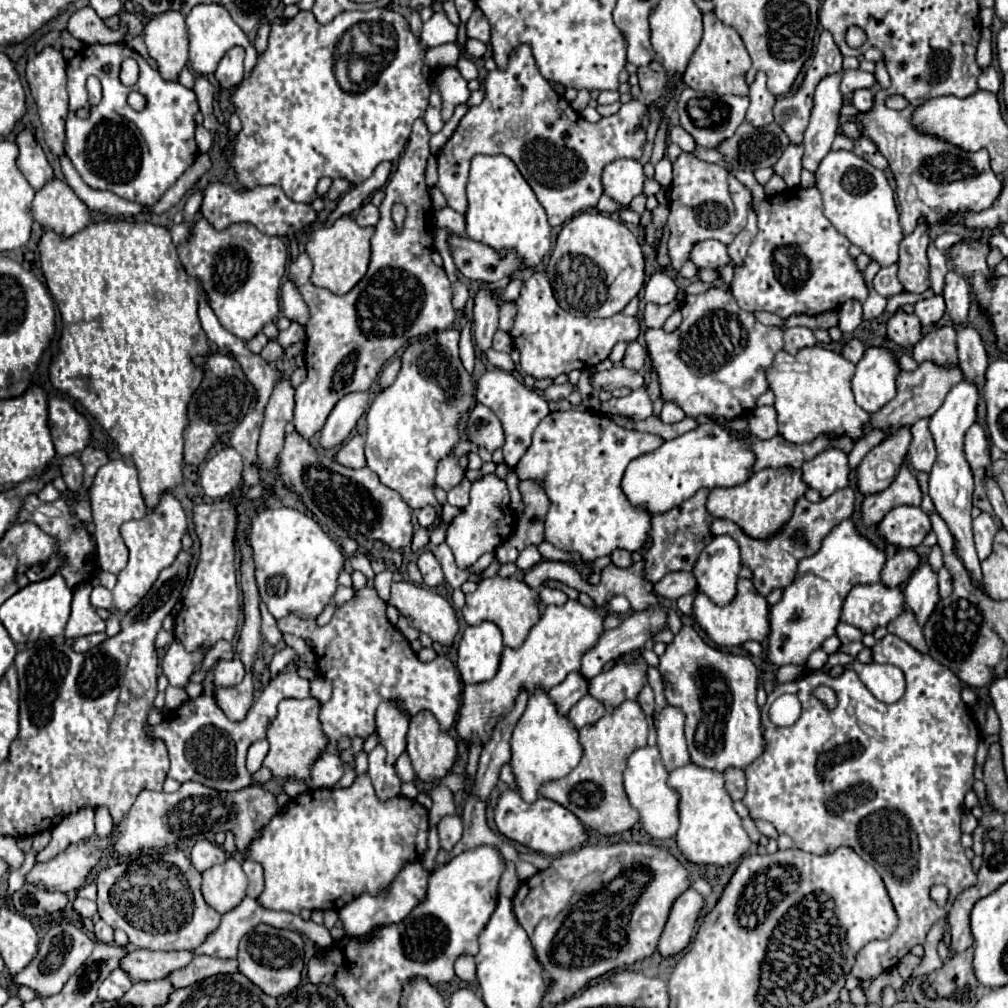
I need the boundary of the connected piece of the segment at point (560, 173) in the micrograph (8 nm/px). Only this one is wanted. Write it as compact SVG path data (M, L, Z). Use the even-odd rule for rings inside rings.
M518 44L510 52L506 70L496 68L494 72L488 72L484 86L484 102L466 112L454 136L438 152L438 188L448 206L460 214L466 212L468 168L476 154L508 156L534 190L552 226L562 226L578 212L596 206L602 196L600 174L608 162L640 158L644 130L642 134L628 134L628 130L640 122L646 114L646 106L638 100L630 100L622 104L616 114L590 124L552 90L548 80L540 74L528 44ZM496 142L502 142L502 148L498 148Z

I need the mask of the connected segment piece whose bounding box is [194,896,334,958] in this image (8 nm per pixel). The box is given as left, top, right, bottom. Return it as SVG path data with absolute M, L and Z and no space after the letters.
M246 896L234 910L230 910L230 912L226 912L226 914L222 916L218 928L206 936L206 940L194 950L194 954L196 954L196 956L202 956L202 954L204 954L204 956L212 956L212 958L236 958L236 950L238 950L240 938L242 938L244 934L248 934L248 930L252 930L252 926L256 926L256 924L260 924L260 922L270 924L270 926L276 926L276 928L286 928L286 930L296 930L296 932L300 932L300 934L306 934L310 940L314 940L314 942L316 942L318 946L322 946L322 948L328 948L328 946L334 942L332 936L330 936L330 932L328 932L328 928L326 928L324 924L318 926L318 924L312 922L312 920L302 920L300 916L288 914L288 912L264 910L256 900L252 900L252 898Z

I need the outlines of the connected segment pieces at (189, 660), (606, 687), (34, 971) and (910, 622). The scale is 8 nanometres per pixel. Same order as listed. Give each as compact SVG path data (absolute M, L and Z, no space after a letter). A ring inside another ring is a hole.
M174 640L170 644L164 660L162 660L162 670L168 676L168 682L170 684L176 684L176 686L188 684L188 678L194 672L196 662L200 662L204 658L204 652L206 650L208 648L204 648L202 652L196 652L196 654L188 654L184 650L184 646L178 640Z
M622 658L608 672L600 672L588 682L588 694L606 708L614 710L626 700L636 700L638 692L646 684L646 662L638 658L626 664Z
M62 922L52 926L44 938L40 940L38 946L38 954L32 958L32 962L14 976L14 984L18 986L28 986L32 988L42 1000L46 1000L48 996L54 996L62 990L64 982L86 962L88 954L92 952L94 942L86 936L86 932L82 932L78 926Z
M904 610L898 618L890 620L888 622L888 632L902 638L904 642L908 642L918 652L922 652L922 654L928 652L924 636L922 636L922 628L916 624L916 618L914 618L914 614L910 610Z

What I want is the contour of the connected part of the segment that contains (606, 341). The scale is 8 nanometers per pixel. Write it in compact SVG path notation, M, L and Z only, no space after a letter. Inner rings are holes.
M534 272L522 286L520 296L518 296L518 314L514 320L512 330L508 332L512 338L512 346L520 352L520 370L524 374L532 374L536 380L544 378L556 378L558 374L568 374L574 368L592 368L598 362L606 360L612 346L620 340L632 342L640 336L640 322L634 316L624 316L616 314L610 318L578 318L562 310L554 298L554 292L550 288L548 278L542 272Z

